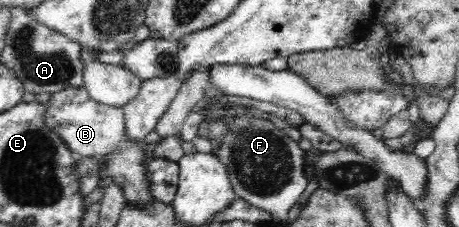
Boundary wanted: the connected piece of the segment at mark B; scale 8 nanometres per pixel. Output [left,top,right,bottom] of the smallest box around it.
[42,85,155,207]

